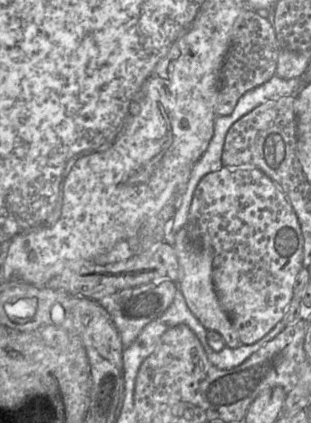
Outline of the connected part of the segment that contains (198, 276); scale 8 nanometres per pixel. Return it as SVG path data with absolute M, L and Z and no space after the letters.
M182 229L174 235L172 246L179 264L177 287L181 291L190 311L207 331L219 333L223 337L227 347L236 349L241 346L242 344L236 329L228 314L222 308L214 288L212 251L203 250L193 245L193 243L189 241L186 229Z

